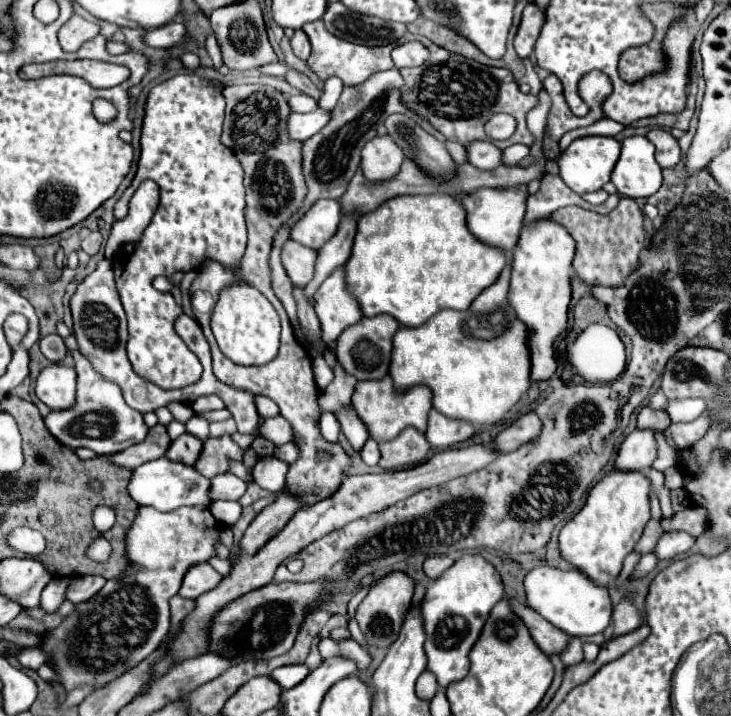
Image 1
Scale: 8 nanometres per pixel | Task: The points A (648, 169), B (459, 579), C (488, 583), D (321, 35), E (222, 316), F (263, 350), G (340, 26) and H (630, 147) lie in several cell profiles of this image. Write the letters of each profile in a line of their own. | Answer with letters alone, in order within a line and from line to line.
A H
B C
D
E F
G

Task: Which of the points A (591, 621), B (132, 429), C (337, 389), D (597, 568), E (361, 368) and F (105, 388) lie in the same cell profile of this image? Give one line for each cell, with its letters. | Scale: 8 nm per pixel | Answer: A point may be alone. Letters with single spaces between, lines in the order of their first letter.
A
B F
C
D
E

